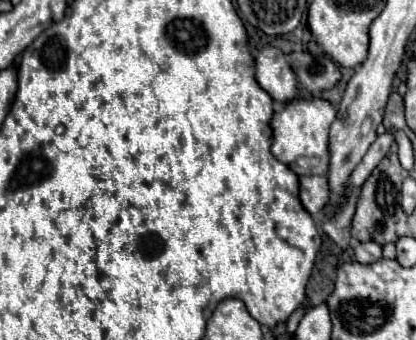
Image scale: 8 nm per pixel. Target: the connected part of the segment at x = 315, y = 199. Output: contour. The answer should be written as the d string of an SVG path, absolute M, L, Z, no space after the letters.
M299 177L299 199L305 211L311 215L319 213L327 199L331 199L331 191L327 191L327 177Z

